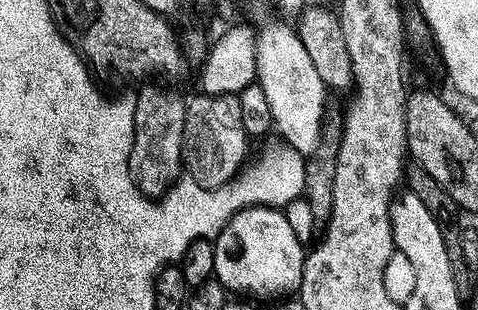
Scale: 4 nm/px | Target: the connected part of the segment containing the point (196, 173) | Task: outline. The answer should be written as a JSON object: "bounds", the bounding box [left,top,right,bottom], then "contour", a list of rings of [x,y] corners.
{"bounds":[182,94,251,188],"contour":[[[198,94],[194,101],[191,99],[187,103],[182,143],[184,168],[189,179],[202,188],[220,188],[237,179],[247,163],[246,151],[250,148],[249,143],[251,141],[244,130],[244,118],[237,95]]]}

